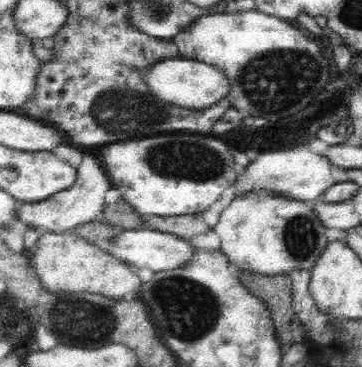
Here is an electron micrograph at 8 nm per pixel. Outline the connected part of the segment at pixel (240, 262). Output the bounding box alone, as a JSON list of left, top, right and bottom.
[212,191,328,277]

